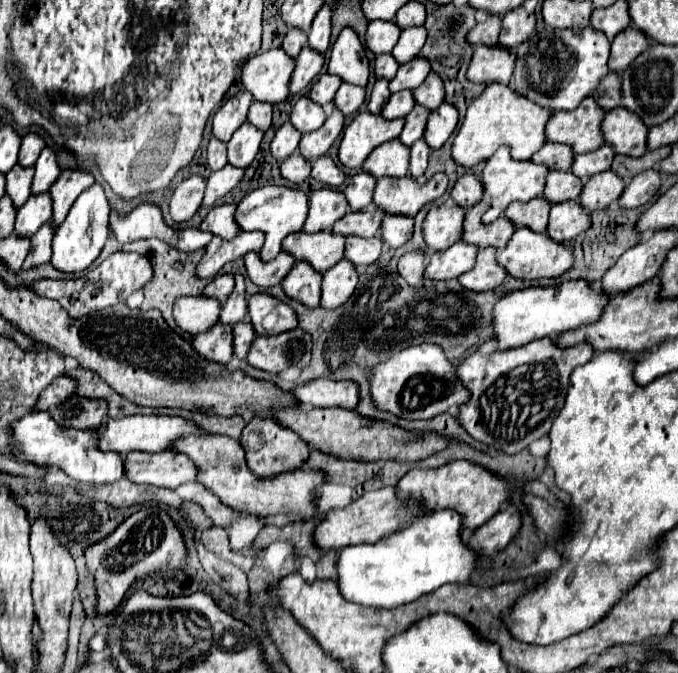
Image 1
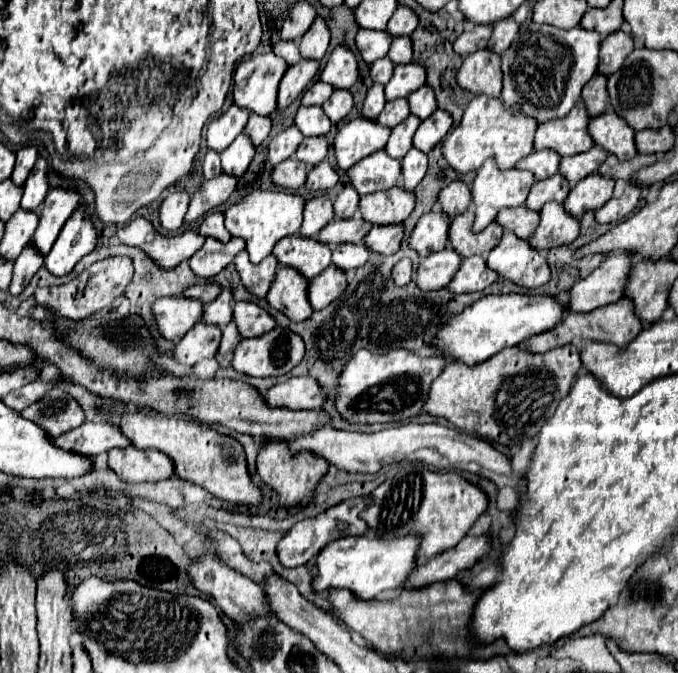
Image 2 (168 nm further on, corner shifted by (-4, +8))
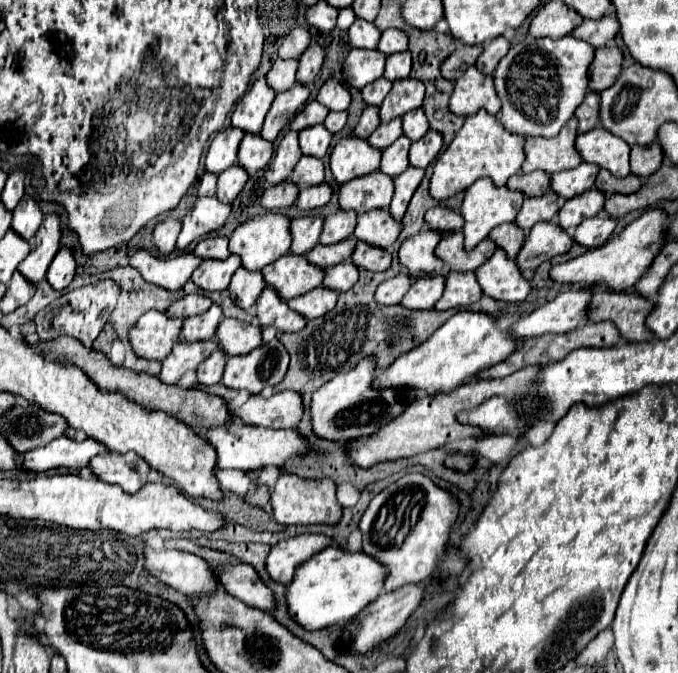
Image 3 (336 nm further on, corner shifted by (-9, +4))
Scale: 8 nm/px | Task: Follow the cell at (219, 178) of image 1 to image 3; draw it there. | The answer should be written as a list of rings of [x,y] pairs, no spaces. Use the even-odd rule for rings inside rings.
[[[215,196],[197,198],[193,210],[185,216],[185,224],[177,238],[177,250],[183,252],[195,240],[205,238],[213,230],[219,230],[225,224],[229,212],[231,212],[231,206],[219,202]]]

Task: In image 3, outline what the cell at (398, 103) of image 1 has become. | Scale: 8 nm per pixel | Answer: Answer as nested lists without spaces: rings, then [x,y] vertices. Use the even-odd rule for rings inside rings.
[[[391,120],[391,124],[381,124],[371,136],[369,136],[369,144],[373,148],[379,148],[379,150],[385,150],[389,148],[399,136],[401,136],[401,128],[399,128],[401,120]]]

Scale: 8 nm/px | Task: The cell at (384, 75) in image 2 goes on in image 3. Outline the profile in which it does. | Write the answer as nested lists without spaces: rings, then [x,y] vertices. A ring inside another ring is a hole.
[[[383,78],[367,84],[367,86],[361,90],[365,106],[381,106],[383,100],[385,100],[385,96],[387,96],[387,92],[391,90],[391,86],[393,86],[393,84],[391,84],[389,80],[383,80]]]

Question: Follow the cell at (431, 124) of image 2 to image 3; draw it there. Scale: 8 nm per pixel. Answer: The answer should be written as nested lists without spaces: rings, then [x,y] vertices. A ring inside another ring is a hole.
[[[429,130],[421,140],[411,144],[409,164],[415,168],[427,168],[437,158],[441,146],[443,146],[443,138],[439,136],[439,132]]]

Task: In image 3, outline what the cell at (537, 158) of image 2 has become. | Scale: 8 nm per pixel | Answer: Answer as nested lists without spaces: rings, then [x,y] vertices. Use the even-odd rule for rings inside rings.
[[[531,172],[527,176],[515,174],[515,176],[509,178],[507,188],[523,192],[527,198],[531,198],[531,196],[543,196],[549,190],[549,178],[551,176],[547,176],[545,172]]]

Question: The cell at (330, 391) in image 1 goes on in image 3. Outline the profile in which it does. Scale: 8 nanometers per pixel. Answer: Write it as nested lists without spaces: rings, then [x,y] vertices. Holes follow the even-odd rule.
[[[277,392],[271,398],[251,396],[241,408],[229,408],[233,418],[249,426],[263,428],[293,428],[303,414],[303,402],[297,392]]]

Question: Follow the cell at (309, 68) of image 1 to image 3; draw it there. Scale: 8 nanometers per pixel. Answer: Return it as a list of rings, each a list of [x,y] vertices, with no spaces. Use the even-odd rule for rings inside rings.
[[[295,84],[291,90],[275,96],[273,106],[267,112],[267,118],[263,122],[259,136],[263,140],[273,142],[277,138],[277,134],[281,132],[281,128],[287,126],[289,120],[295,116],[295,112],[299,108],[303,108],[307,98],[309,98],[309,88],[303,86],[303,84]]]

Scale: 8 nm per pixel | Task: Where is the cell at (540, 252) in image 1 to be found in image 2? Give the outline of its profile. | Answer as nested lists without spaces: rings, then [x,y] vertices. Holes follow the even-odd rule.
[[[504,232],[500,246],[486,256],[486,264],[518,286],[538,288],[550,280],[546,254],[536,250],[530,240],[520,240],[514,232]]]

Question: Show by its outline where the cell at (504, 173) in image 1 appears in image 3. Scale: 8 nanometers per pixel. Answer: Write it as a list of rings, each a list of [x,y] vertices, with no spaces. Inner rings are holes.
[[[483,178],[483,180],[477,180],[471,188],[467,188],[465,192],[465,198],[463,198],[463,204],[461,204],[461,216],[465,220],[463,224],[463,236],[465,236],[465,250],[473,250],[483,238],[487,238],[487,234],[503,224],[503,222],[515,222],[515,216],[523,204],[523,194],[521,192],[511,192],[509,188],[495,188],[491,184],[491,180]]]

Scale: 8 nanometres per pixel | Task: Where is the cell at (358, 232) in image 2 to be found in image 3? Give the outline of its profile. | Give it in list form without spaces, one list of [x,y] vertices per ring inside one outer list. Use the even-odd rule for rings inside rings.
[[[343,240],[343,244],[331,244],[331,246],[321,246],[317,244],[309,254],[307,260],[315,266],[319,266],[321,270],[327,270],[335,264],[347,262],[347,258],[351,256],[351,248],[355,248],[353,240]]]

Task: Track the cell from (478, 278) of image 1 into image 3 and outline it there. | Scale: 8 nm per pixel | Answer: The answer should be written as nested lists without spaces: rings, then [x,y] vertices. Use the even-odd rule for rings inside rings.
[[[447,272],[445,274],[445,292],[435,304],[435,310],[449,310],[449,308],[465,308],[481,298],[481,290],[477,286],[473,272]]]

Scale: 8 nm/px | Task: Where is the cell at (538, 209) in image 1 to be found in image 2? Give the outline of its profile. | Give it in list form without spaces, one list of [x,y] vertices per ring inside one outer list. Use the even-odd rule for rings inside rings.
[[[526,206],[518,208],[502,208],[496,216],[496,222],[502,224],[502,228],[518,234],[520,238],[530,238],[532,232],[538,228],[540,212],[530,210]]]

